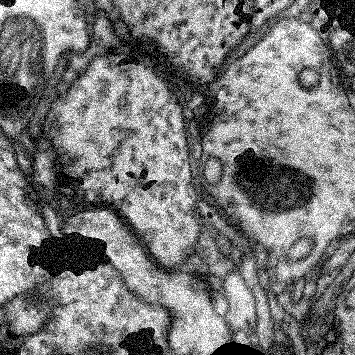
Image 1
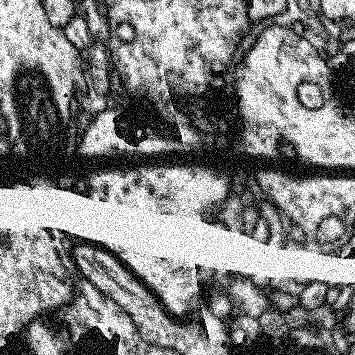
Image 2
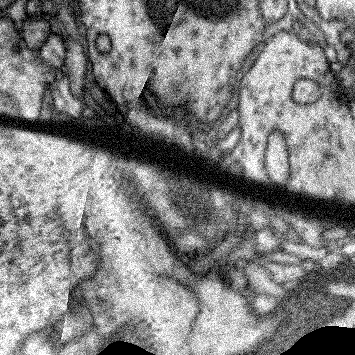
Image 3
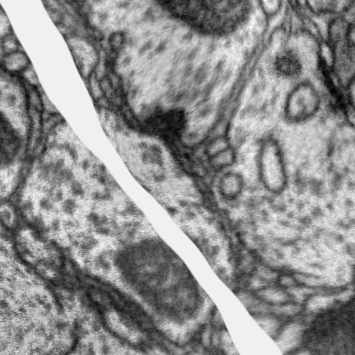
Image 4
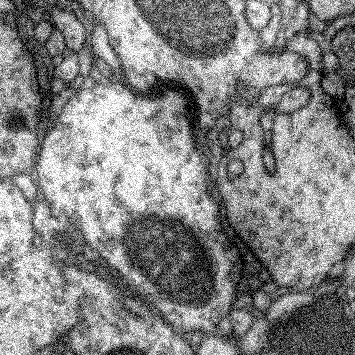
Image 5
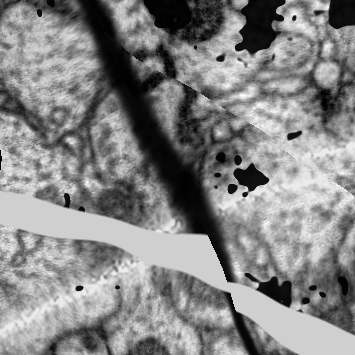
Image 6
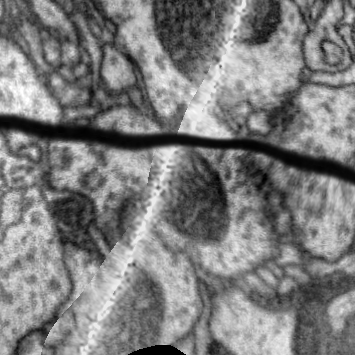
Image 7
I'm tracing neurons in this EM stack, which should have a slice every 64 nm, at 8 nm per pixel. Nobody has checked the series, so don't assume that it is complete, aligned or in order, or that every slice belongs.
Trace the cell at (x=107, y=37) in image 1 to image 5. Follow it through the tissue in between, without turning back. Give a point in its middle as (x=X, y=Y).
(x=75, y=35)

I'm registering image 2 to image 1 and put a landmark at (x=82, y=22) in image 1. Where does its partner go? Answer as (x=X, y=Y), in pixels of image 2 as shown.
(x=82, y=70)

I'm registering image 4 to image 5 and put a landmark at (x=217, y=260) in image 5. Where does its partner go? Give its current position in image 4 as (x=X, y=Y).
(x=220, y=265)

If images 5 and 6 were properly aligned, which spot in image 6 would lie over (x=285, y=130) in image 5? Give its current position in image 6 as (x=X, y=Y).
(x=270, y=116)

